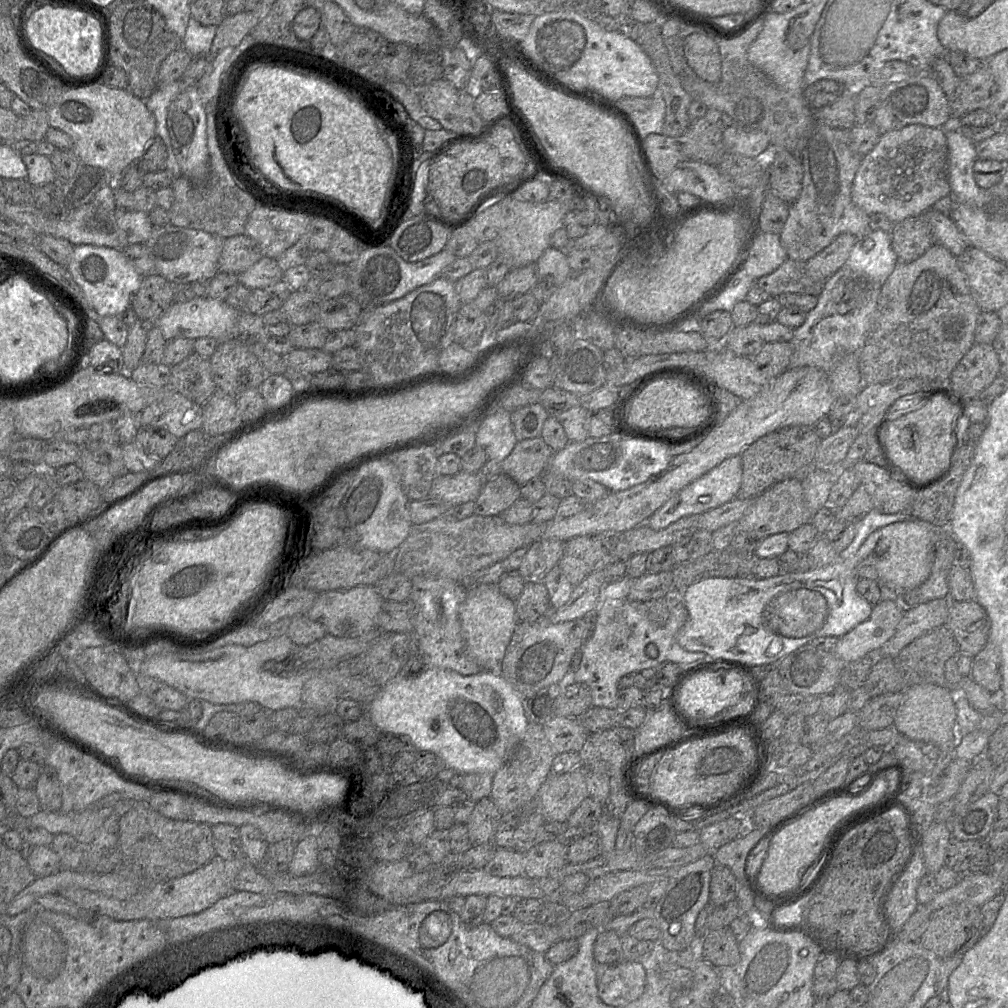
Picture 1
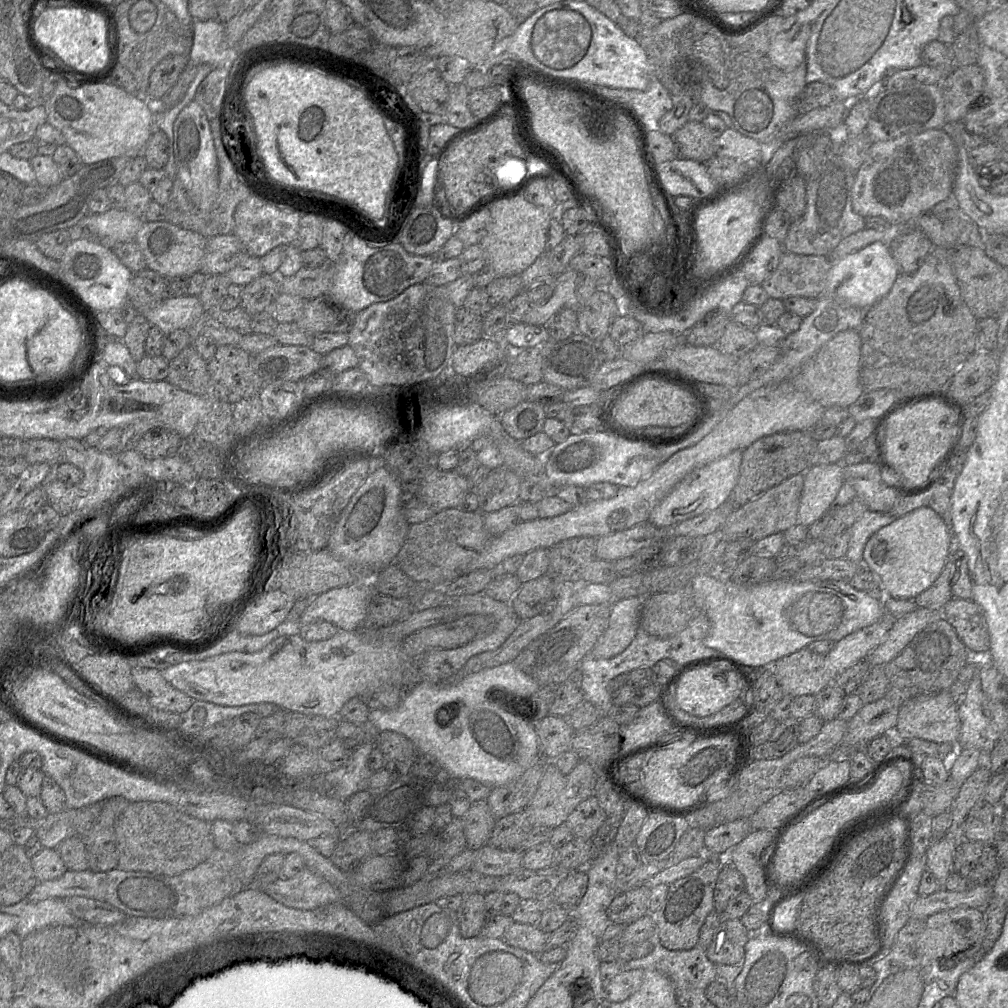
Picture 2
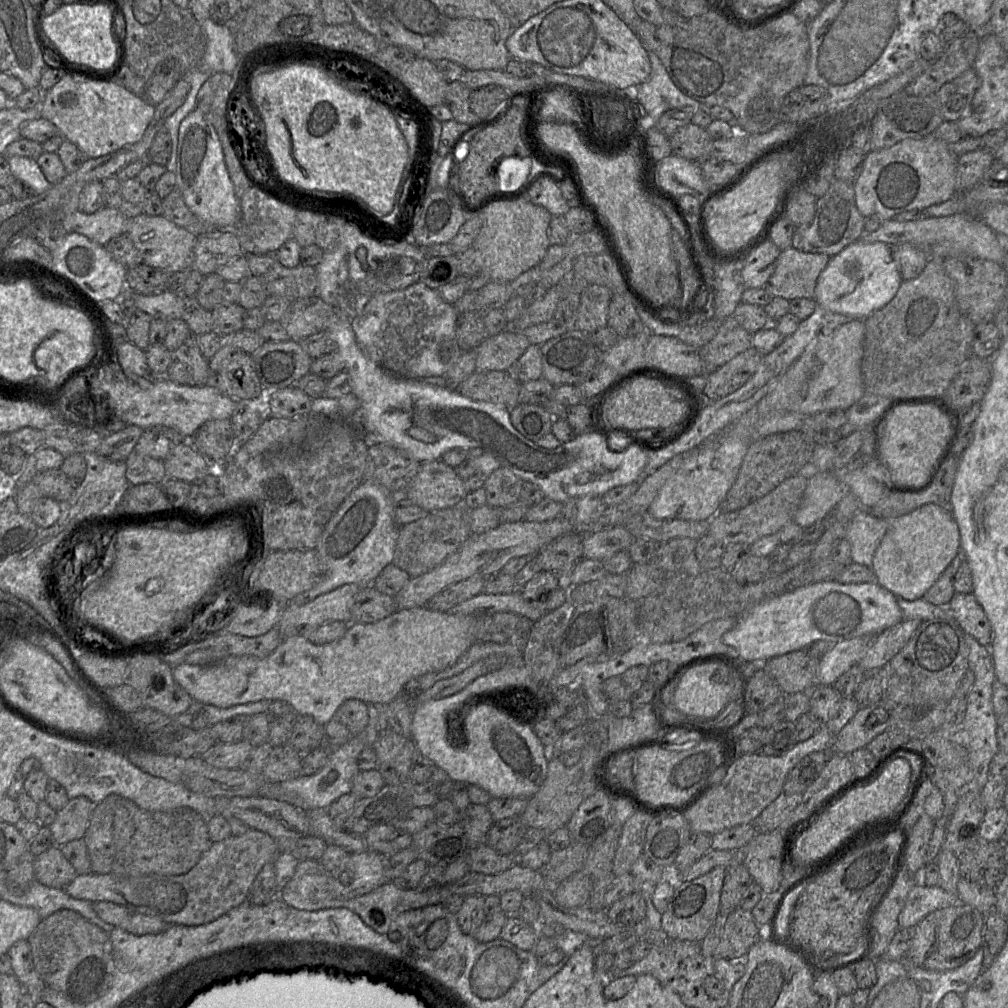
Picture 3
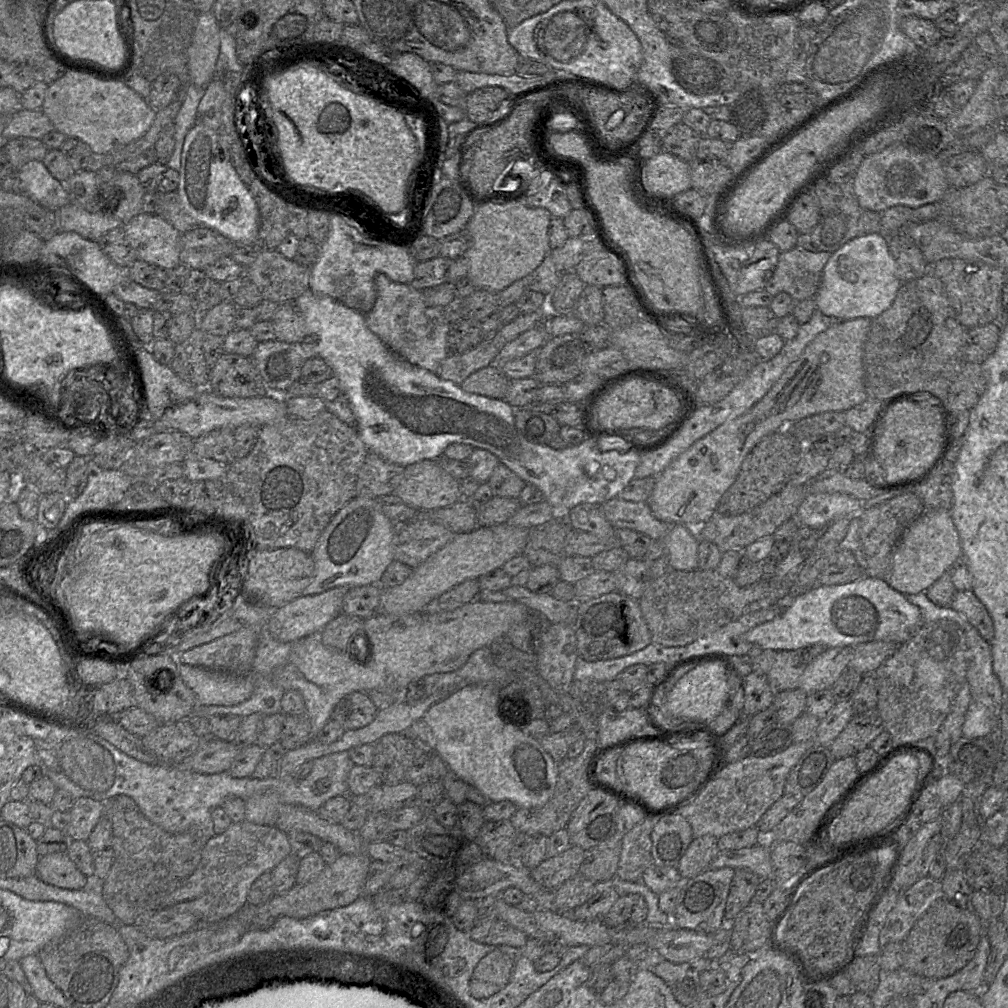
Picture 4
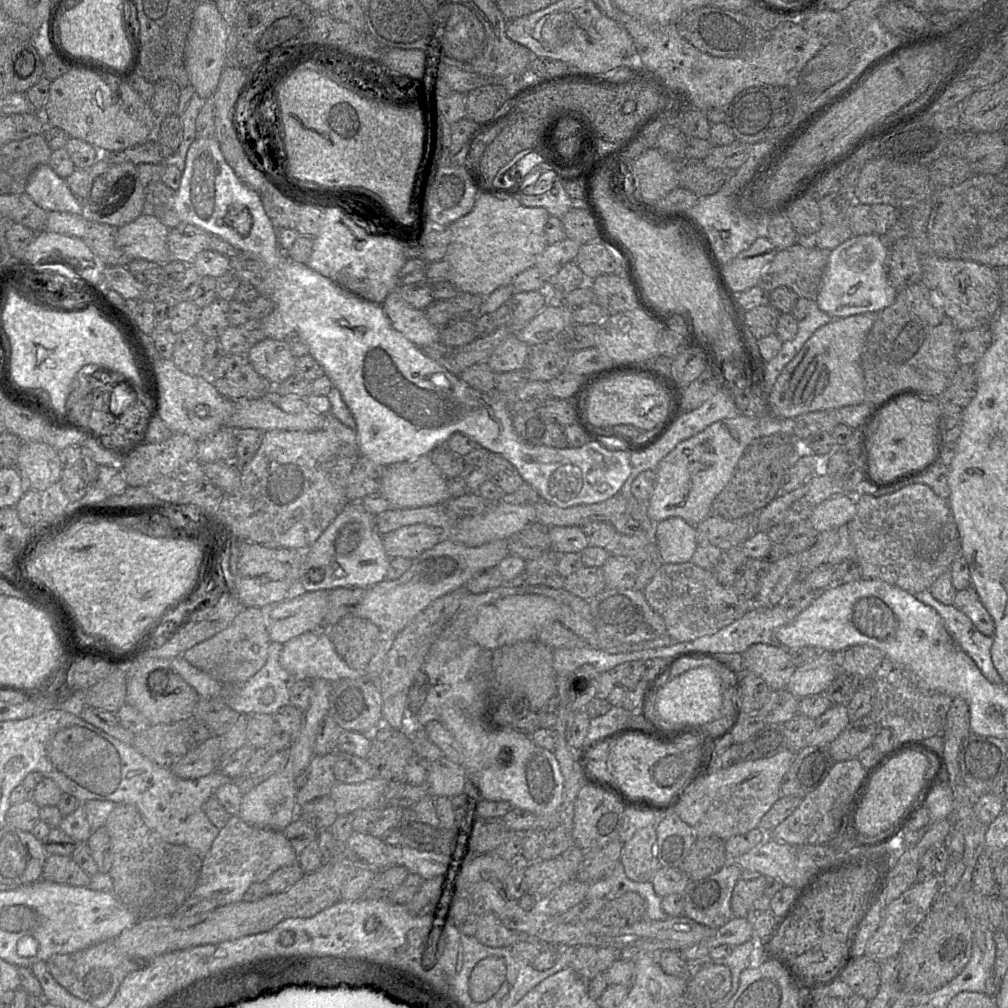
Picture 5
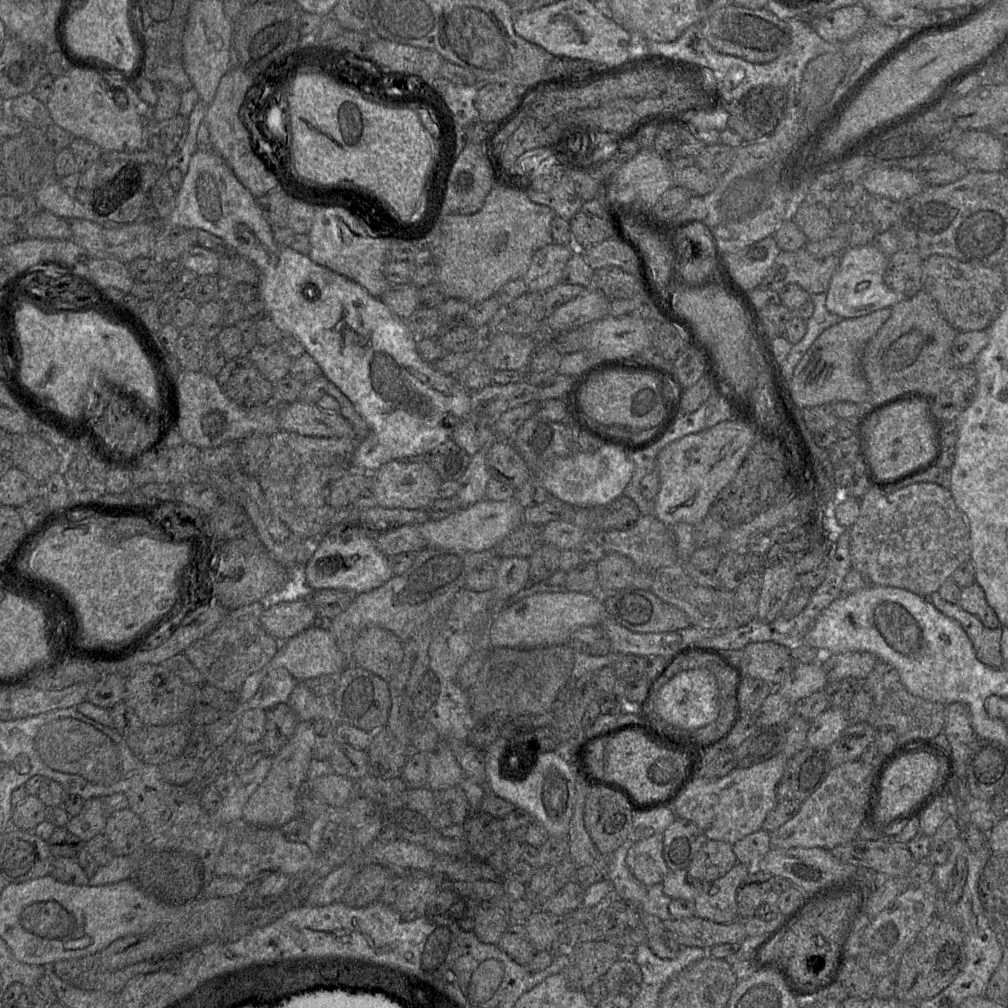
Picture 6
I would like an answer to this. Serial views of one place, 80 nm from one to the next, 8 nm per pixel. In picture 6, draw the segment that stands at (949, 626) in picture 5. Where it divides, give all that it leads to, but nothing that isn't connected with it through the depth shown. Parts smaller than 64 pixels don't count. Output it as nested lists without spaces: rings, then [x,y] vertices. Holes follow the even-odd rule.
[[[938,592],[926,595],[924,599],[961,625],[973,644],[977,658],[983,664],[994,669],[1004,668],[1001,654],[1001,627],[997,629],[985,627],[974,615],[966,612],[957,604],[945,601]]]

